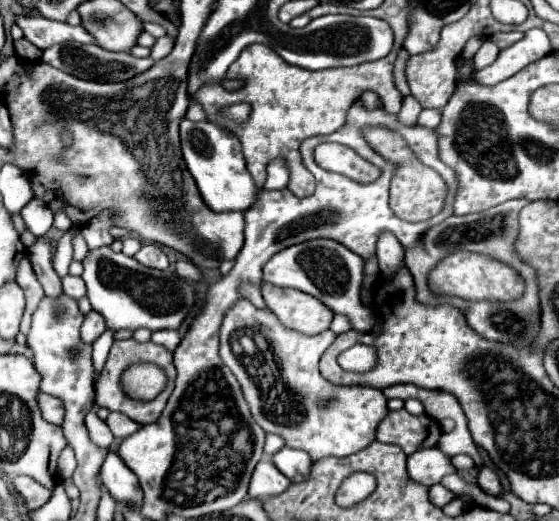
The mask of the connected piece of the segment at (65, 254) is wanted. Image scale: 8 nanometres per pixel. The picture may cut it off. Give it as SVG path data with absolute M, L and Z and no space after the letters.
M68 230L56 244L56 252L54 252L54 270L58 276L66 276L68 274L68 266L72 262L72 238L76 236L74 230Z

